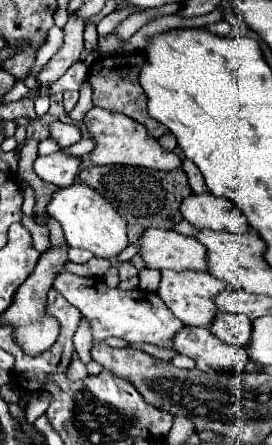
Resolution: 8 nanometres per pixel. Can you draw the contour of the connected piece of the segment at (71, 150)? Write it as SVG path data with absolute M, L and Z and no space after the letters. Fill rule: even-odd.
M83 136L79 142L75 142L73 146L67 146L67 148L61 148L63 152L67 152L67 154L73 154L73 156L87 156L91 150L93 150L93 146L95 146L95 142L91 140L91 138L87 138L87 136Z

